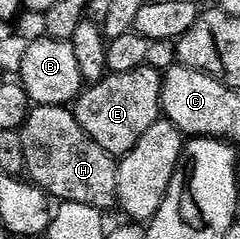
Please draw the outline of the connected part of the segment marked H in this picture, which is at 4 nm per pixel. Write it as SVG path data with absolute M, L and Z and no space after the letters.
M33 105L30 108L25 124L19 130L21 158L25 160L25 173L28 180L44 193L49 194L54 202L83 203L108 211L117 205L117 167L118 162L113 154L103 151L97 143L79 127L77 116L72 108L63 105Z

